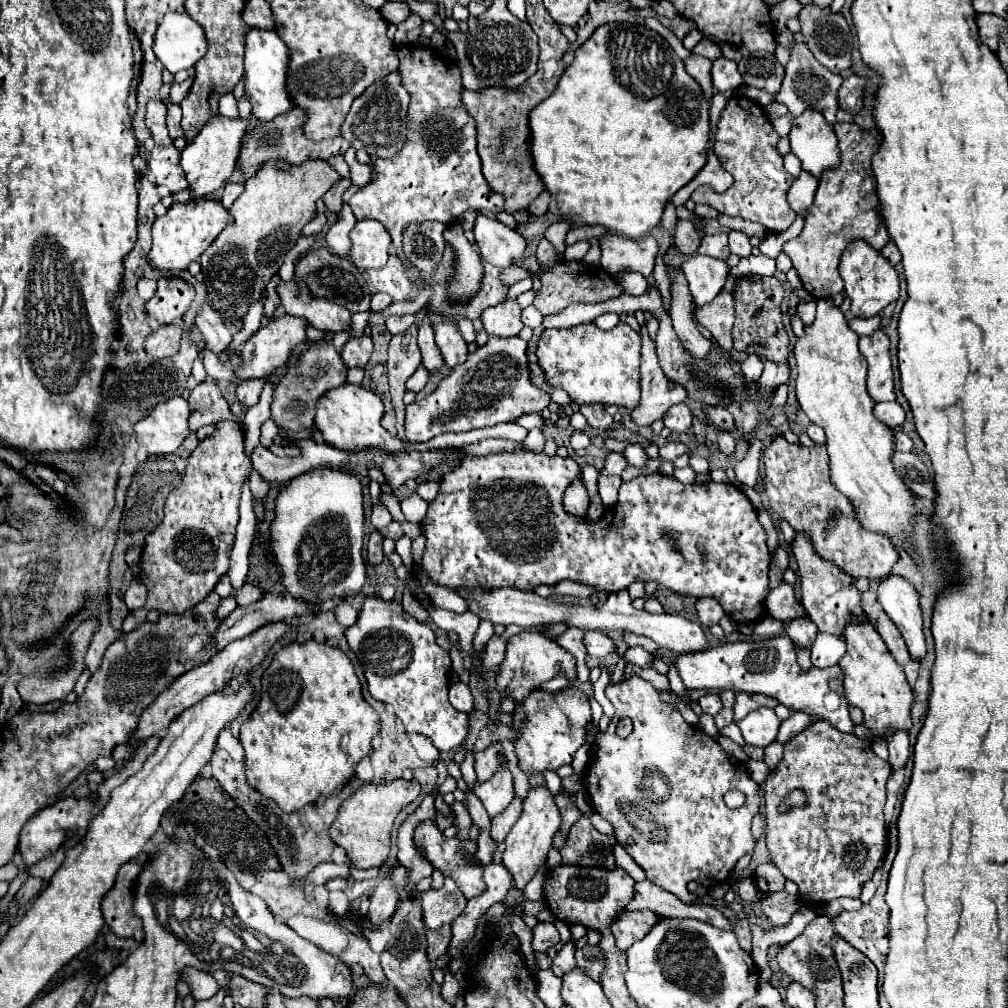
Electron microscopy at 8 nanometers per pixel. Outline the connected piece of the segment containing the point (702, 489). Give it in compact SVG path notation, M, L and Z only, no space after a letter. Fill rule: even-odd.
M515 451L515 453L493 453L487 457L467 457L461 461L459 467L455 467L453 471L443 475L441 487L439 487L439 495L437 499L429 505L429 511L425 515L425 519L421 521L421 531L427 539L427 547L423 553L423 569L425 573L431 577L431 581L435 585L447 585L447 587L475 587L475 585L483 585L483 587L515 587L521 591L533 591L537 585L545 583L545 585L553 585L561 579L571 579L571 581L579 581L579 583L587 583L593 587L599 587L603 591L621 591L627 589L633 581L641 579L641 581L657 581L659 585L681 593L681 595L691 595L691 597L715 597L721 607L725 609L725 613L737 623L737 625L751 625L757 623L759 619L763 619L765 615L765 597L769 593L769 585L767 585L767 569L769 569L769 549L767 549L767 535L765 529L759 525L757 521L757 511L751 505L751 501L743 495L743 491L739 491L737 487L733 487L731 483L693 483L693 485L683 485L671 477L665 477L661 473L653 473L653 475L639 475L627 483L621 485L619 489L619 501L615 505L615 509L607 511L597 523L587 521L587 519L579 519L573 517L569 513L563 511L563 493L565 489L571 485L571 481L575 477L579 477L579 465L571 459L571 457L547 457L543 453L531 453L531 451Z

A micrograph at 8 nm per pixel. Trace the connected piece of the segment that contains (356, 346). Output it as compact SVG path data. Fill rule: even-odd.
M361 335L361 337L351 337L343 349L341 349L341 357L345 361L345 365L351 369L351 367L359 367L359 369L365 369L369 357L371 357L371 351L373 351L373 343L371 343L371 337L369 335Z

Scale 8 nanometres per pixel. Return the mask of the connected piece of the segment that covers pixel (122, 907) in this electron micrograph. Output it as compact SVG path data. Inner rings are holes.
M125 863L117 873L113 889L101 903L103 917L117 937L133 937L133 931L141 929L141 919L133 913L133 885L141 871L143 863Z

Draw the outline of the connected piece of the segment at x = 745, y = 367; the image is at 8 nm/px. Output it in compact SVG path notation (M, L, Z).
M747 355L741 363L741 373L747 381L757 381L763 373L763 363L759 361L757 355Z

